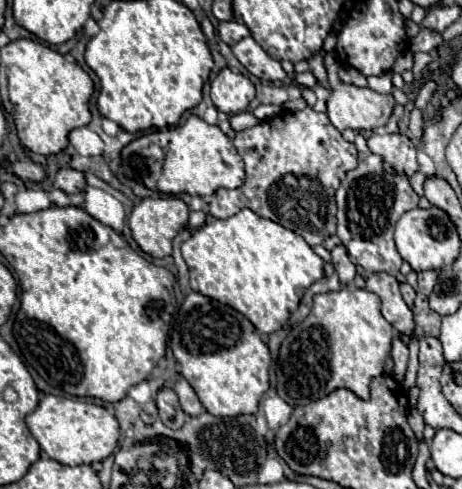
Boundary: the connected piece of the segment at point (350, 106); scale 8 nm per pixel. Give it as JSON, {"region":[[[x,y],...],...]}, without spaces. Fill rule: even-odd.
{"region":[[[325,54],[325,66],[327,66],[327,74],[329,74],[329,88],[331,88],[331,98],[327,100],[327,114],[329,114],[331,124],[339,132],[343,132],[345,128],[361,132],[361,130],[377,130],[377,128],[387,126],[387,122],[393,114],[393,108],[395,108],[395,100],[391,94],[379,94],[371,88],[357,88],[357,86],[343,84],[337,76],[339,62],[335,60],[333,54]]]}

